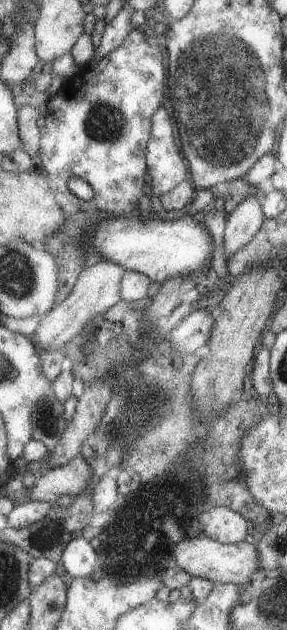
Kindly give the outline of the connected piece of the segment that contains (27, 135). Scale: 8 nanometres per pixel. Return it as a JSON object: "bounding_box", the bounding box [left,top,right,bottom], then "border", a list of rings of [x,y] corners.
{"bounding_box":[19,105,43,169],"border":[[[25,105],[19,111],[19,139],[23,141],[23,151],[33,159],[35,169],[41,169],[43,129],[39,129],[39,125],[37,125],[39,117],[43,117],[43,109]]]}

